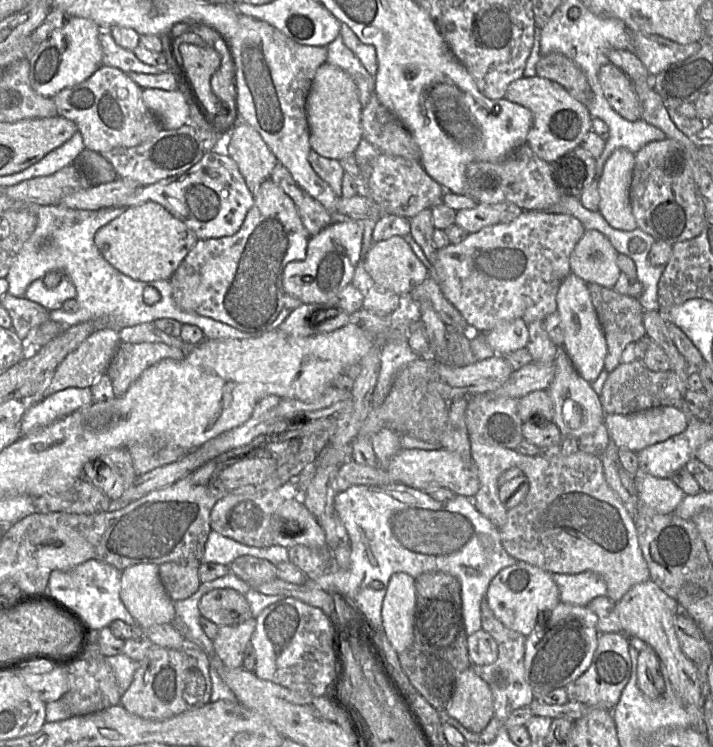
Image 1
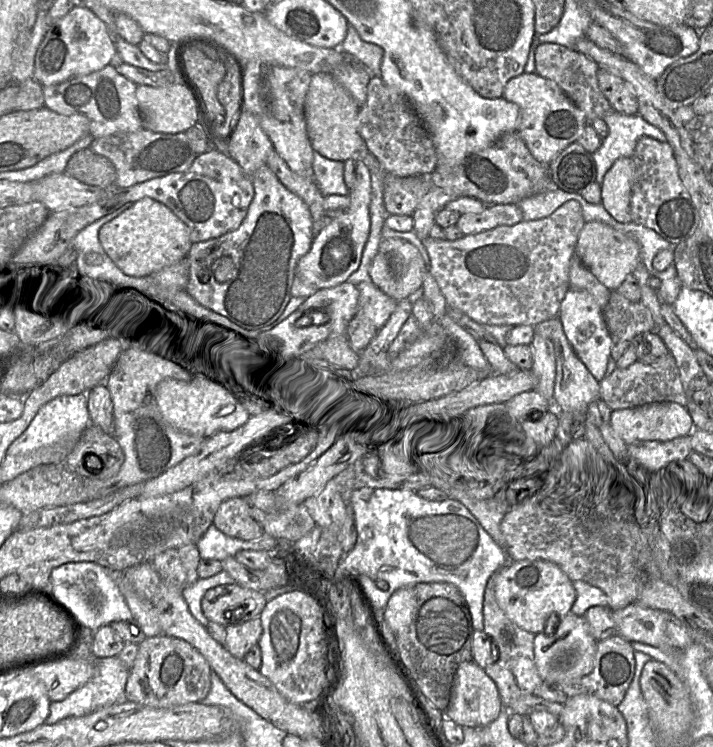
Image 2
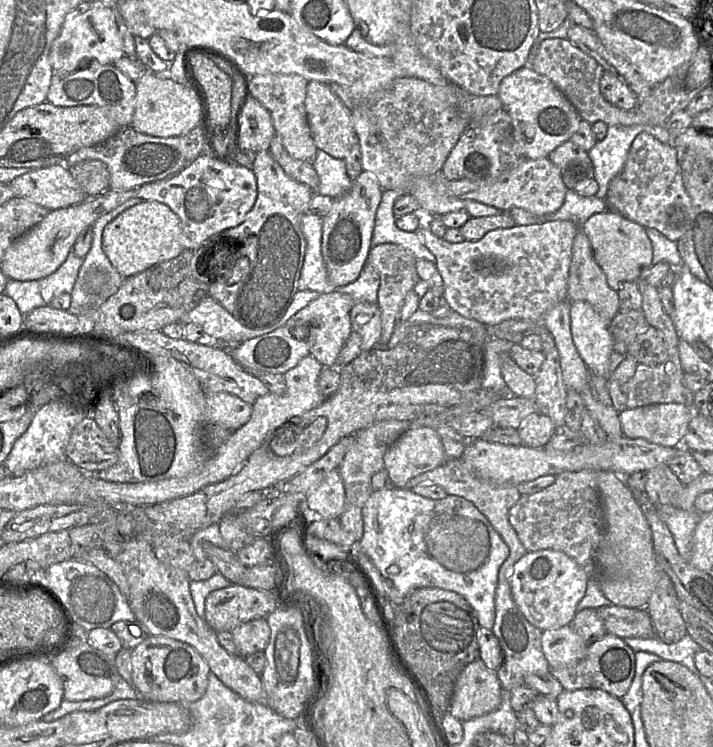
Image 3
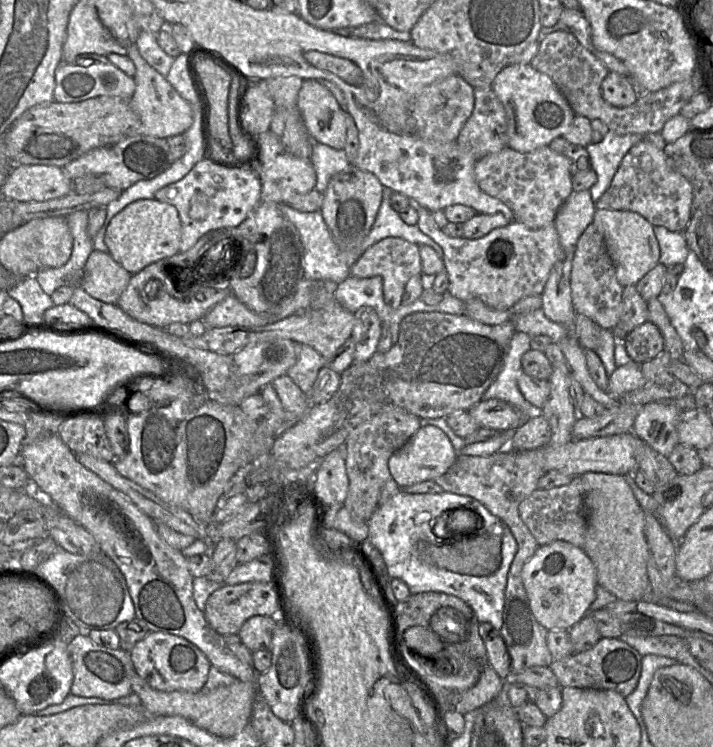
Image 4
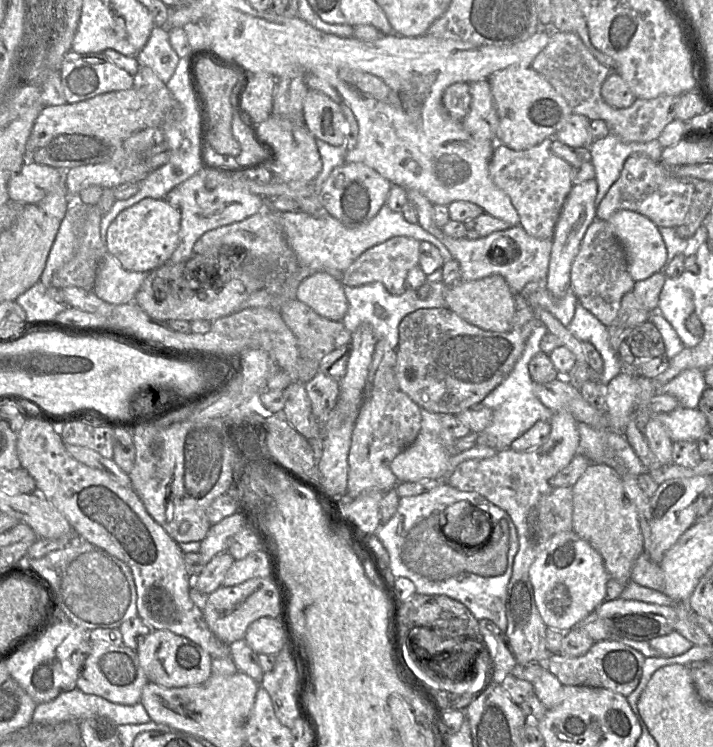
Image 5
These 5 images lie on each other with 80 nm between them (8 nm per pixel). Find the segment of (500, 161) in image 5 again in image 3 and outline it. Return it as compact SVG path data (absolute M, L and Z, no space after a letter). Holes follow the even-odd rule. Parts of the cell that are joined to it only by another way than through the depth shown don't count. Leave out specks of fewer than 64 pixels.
M523 159L516 167L496 179L473 181L468 179L445 182L446 194L459 199L470 199L509 212L521 208L540 217L557 212L564 204L568 191L559 169L548 159Z

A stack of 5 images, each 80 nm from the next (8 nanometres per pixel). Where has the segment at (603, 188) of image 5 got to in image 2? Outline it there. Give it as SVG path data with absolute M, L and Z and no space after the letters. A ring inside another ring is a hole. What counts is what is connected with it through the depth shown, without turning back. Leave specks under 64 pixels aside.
M614 111L606 114L602 120L608 127L608 134L602 139L600 147L592 153L596 166L595 182L600 186L605 174L617 159L633 156L637 141L641 137L667 141L659 128L648 123L638 113L629 116Z

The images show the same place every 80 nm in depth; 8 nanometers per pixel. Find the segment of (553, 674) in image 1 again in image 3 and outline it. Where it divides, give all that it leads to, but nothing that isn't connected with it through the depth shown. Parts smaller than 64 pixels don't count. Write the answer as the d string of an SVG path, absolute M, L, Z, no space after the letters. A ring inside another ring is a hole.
M571 625L542 631L541 645L550 669L574 665L588 647Z

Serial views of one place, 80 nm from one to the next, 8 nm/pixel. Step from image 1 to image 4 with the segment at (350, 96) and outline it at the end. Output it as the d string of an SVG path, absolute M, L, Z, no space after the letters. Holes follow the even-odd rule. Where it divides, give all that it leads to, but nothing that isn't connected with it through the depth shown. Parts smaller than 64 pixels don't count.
M303 80L298 110L313 142L343 150L347 135L347 112L318 80Z

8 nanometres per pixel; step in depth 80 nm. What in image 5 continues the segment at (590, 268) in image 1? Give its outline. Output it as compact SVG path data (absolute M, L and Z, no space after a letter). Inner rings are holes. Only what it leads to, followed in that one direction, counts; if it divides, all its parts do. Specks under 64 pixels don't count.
M619 210L607 221L624 247L628 271L635 282L647 279L656 272L664 271L668 263L667 248L659 227L654 222L648 217L631 210Z

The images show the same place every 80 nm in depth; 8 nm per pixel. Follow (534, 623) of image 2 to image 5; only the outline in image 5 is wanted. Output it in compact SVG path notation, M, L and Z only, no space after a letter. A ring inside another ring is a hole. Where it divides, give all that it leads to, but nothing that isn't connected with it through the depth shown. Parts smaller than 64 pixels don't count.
M573 530L552 535L529 569L539 614L549 628L567 632L603 602L610 576L601 555Z

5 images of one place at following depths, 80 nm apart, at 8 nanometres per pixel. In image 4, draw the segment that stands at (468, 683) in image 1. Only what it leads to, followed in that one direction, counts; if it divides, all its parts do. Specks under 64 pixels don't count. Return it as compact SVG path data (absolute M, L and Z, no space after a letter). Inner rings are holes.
M490 665L485 666L477 683L462 692L455 711L464 715L492 702L502 690L503 681Z

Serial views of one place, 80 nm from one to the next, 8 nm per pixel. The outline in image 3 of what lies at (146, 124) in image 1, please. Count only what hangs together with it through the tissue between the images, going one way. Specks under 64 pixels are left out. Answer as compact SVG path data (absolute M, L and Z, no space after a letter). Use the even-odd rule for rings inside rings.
M86 61L71 72L54 72L47 102L55 106L96 105L107 108L121 128L131 127L136 101L136 83L122 73L114 64Z

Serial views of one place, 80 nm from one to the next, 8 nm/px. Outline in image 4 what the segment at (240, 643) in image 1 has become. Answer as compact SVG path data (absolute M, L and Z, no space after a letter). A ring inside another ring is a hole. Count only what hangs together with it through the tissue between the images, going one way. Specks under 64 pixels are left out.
M253 616L243 623L238 636L252 652L270 651L273 632L277 625L275 616Z

